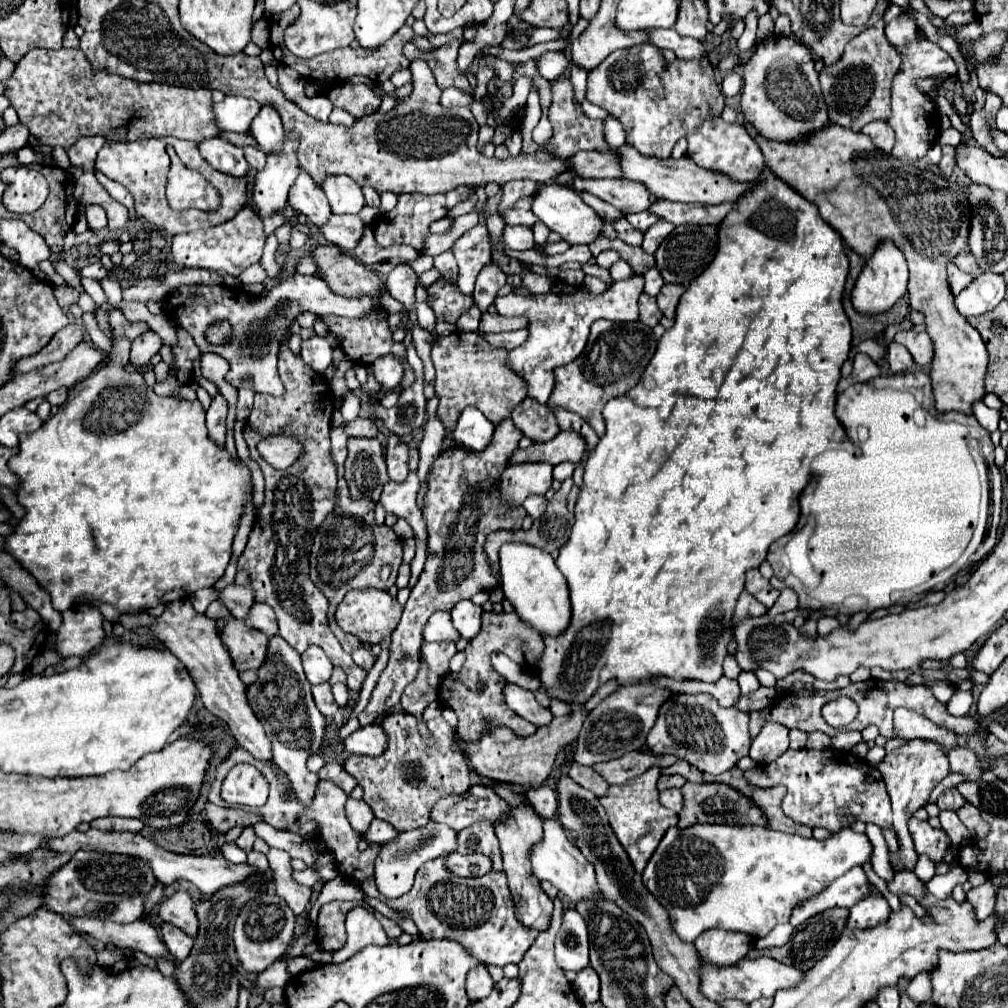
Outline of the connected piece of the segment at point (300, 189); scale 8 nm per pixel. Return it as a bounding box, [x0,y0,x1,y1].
[288,172,330,228]

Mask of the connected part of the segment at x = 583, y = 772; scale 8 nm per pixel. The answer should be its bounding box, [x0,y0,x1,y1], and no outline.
[568,762,608,796]

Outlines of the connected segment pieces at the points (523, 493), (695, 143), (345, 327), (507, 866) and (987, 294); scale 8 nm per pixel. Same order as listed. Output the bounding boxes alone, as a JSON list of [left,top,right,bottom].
[[500,462,552,506],[686,118,764,182],[322,316,414,388],[496,806,552,932],[954,272,1006,318]]

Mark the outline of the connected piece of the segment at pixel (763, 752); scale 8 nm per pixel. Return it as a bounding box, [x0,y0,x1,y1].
[750,722,788,764]

